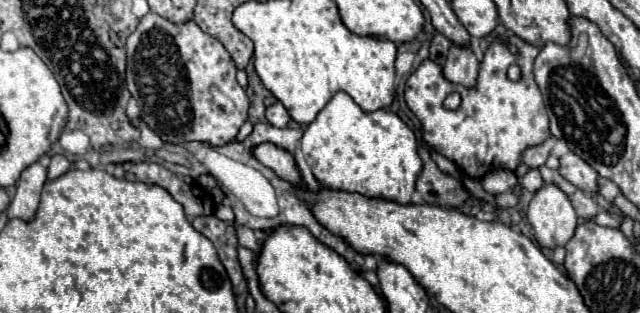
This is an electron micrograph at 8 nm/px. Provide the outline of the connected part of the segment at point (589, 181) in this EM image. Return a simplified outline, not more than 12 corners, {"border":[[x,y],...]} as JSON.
{"border":[[578,155],[560,157],[560,173],[592,197],[598,173]]}

